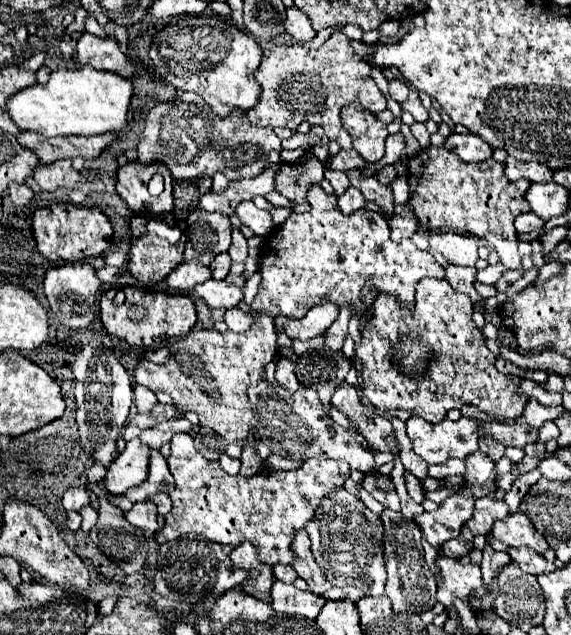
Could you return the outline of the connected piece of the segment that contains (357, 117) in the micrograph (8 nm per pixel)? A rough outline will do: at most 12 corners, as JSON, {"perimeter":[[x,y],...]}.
{"perimeter":[[361,104],[341,110],[353,148],[367,164],[385,156],[385,124]]}

